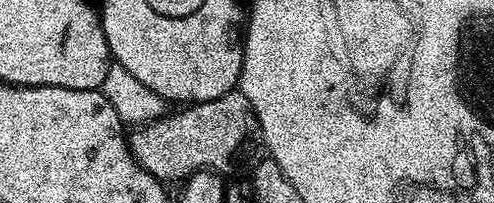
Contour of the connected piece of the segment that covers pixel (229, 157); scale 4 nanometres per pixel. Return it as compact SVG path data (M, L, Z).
M240 90L178 111L182 112L171 111L158 120L137 125L128 136L130 153L134 155L135 162L163 182L182 182L187 176L203 170L226 174L234 164L234 155L256 132L252 102L248 102Z

